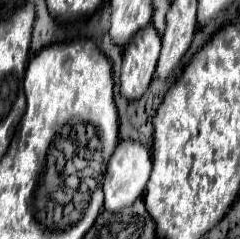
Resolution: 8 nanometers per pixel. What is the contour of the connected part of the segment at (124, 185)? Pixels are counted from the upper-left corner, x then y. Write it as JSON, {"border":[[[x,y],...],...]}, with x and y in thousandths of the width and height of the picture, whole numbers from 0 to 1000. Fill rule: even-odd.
{"border":[[[500,586],[433,736],[433,879],[492,887],[542,862],[608,787],[633,711],[617,611]]]}

